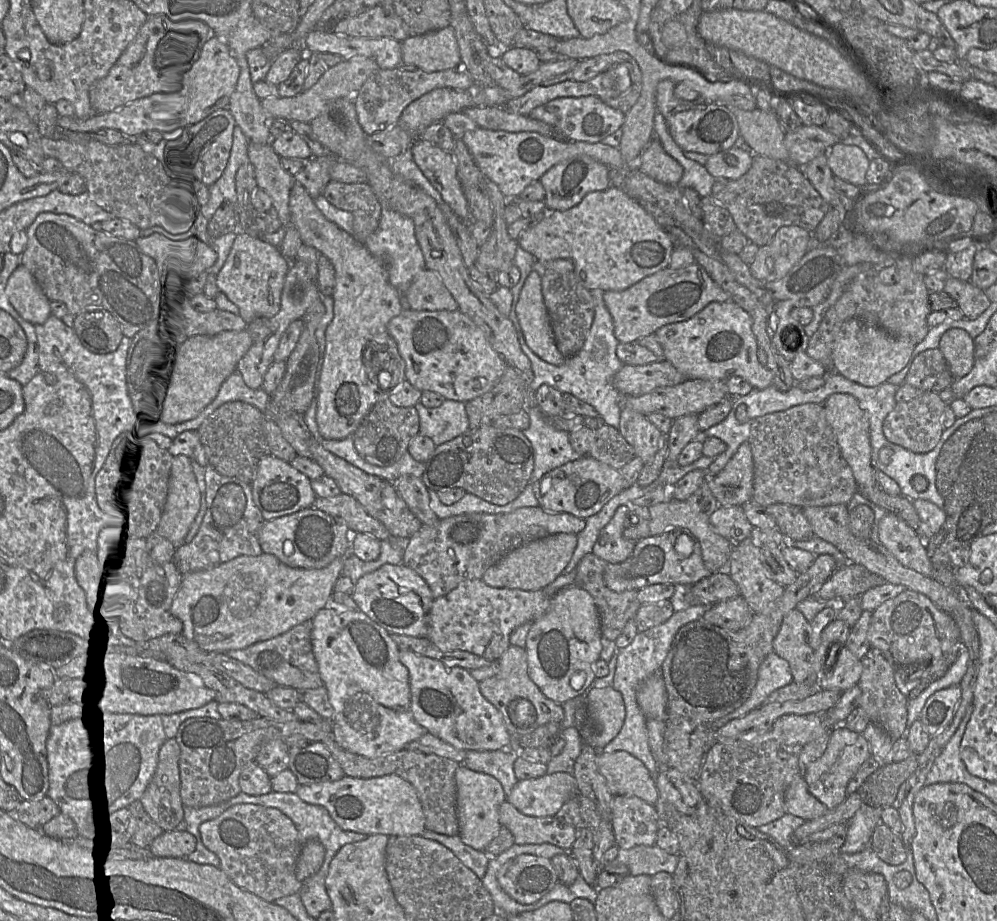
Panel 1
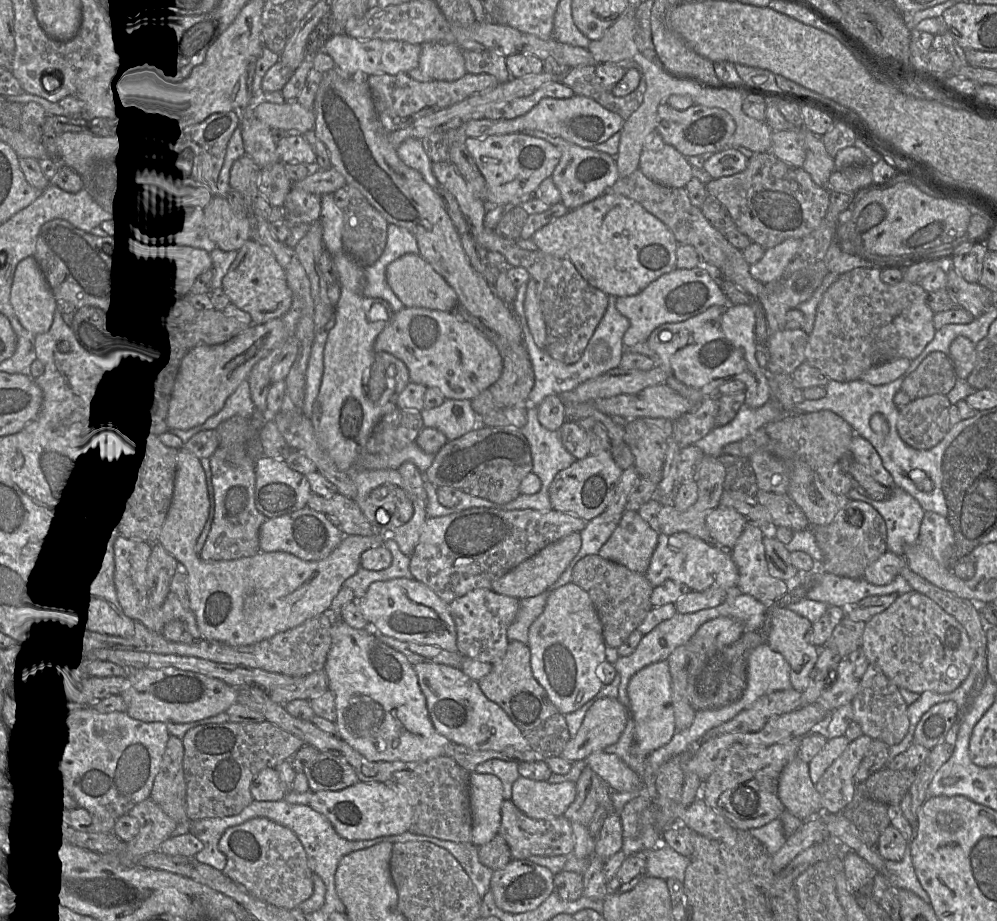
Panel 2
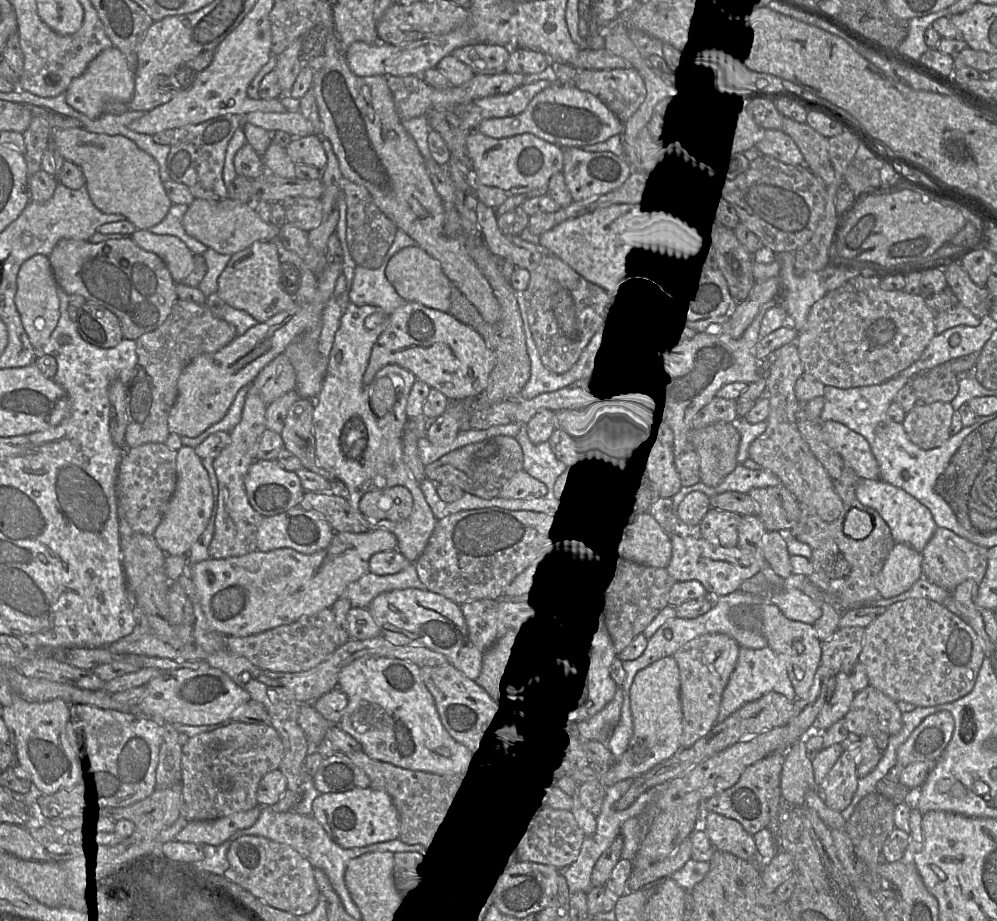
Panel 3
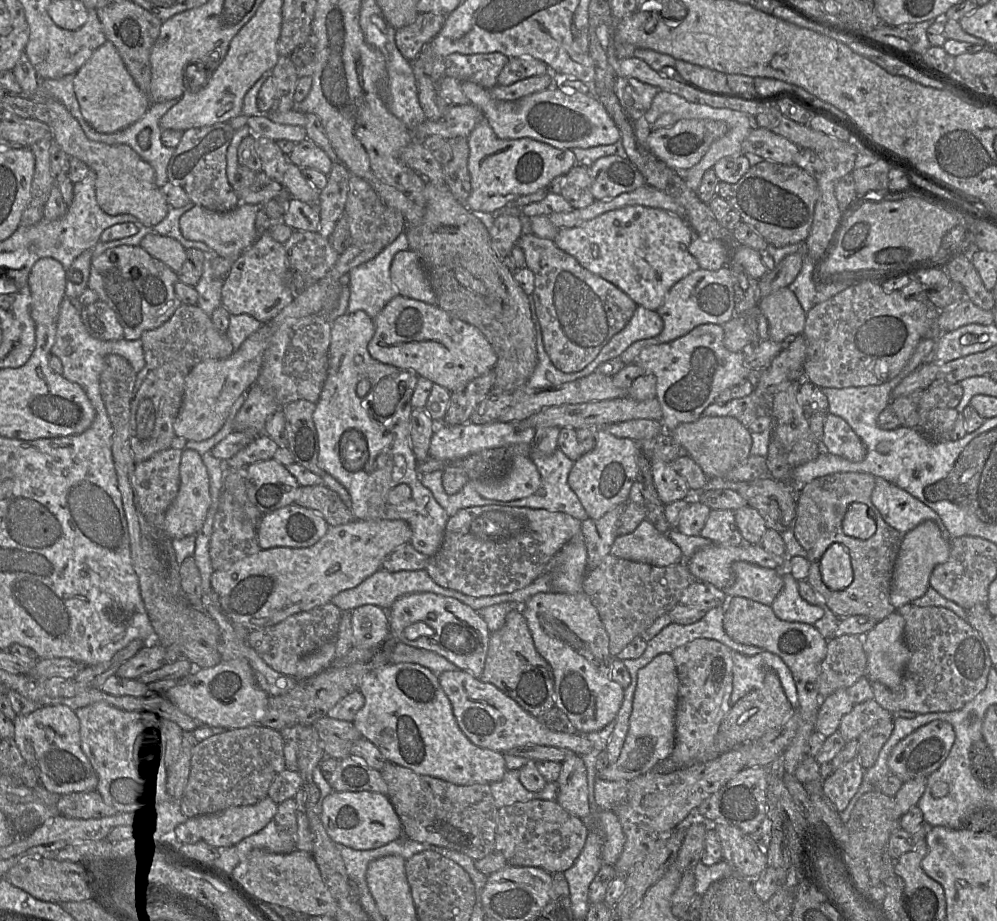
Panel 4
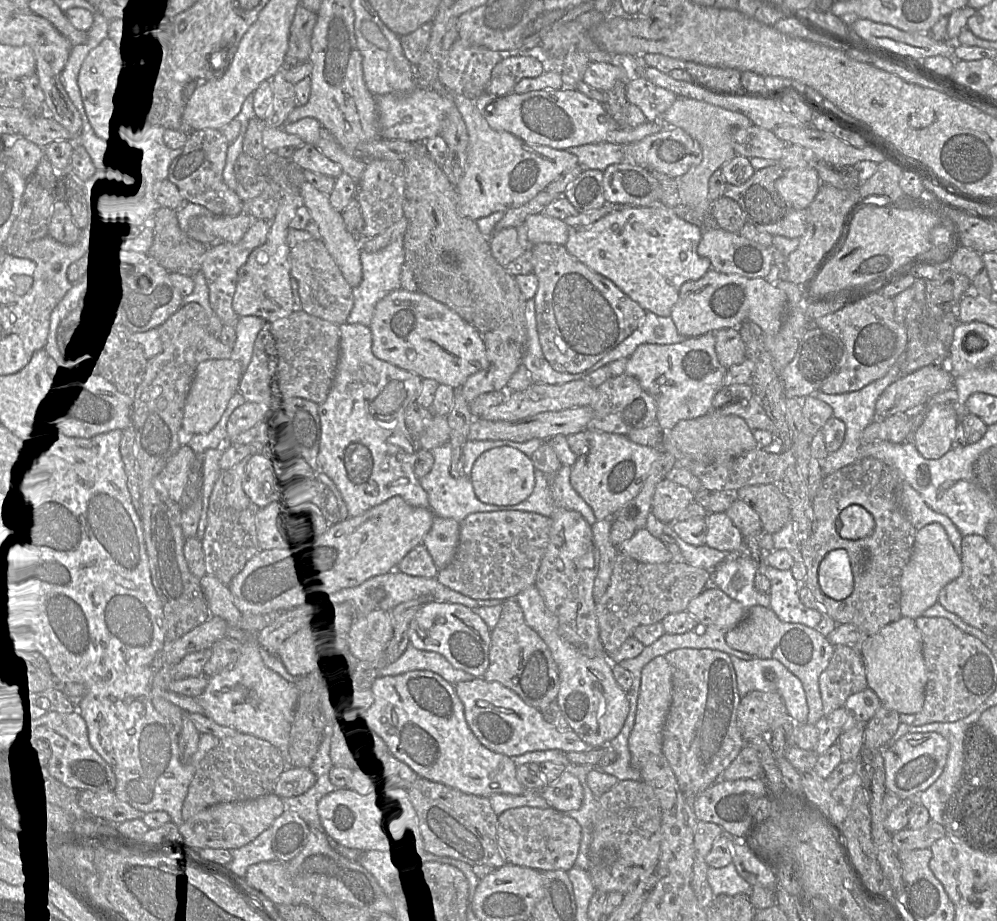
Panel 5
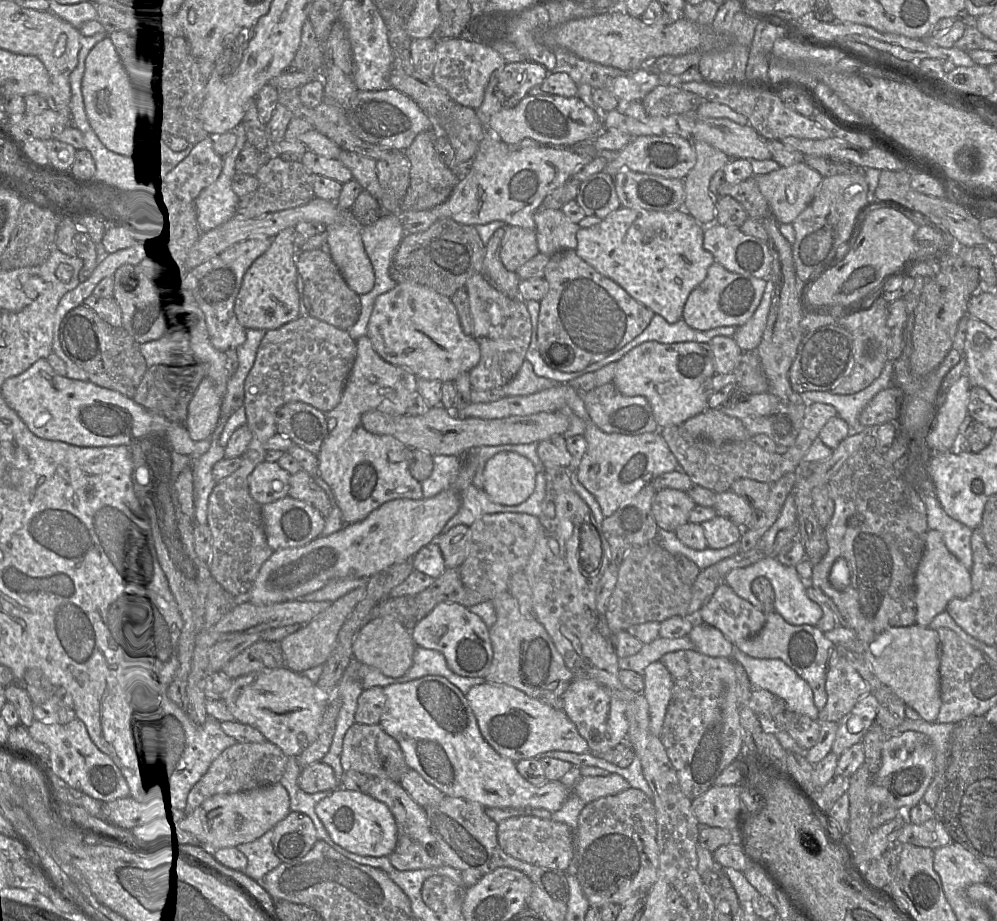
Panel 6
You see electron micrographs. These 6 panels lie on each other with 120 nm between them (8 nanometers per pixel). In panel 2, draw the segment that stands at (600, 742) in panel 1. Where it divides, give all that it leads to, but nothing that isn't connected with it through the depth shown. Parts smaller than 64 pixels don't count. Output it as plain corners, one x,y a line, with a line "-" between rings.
604,697
595,701
586,712
576,736
565,745
561,757
568,762
586,759
590,754
603,751
616,743
627,723
627,708
617,698

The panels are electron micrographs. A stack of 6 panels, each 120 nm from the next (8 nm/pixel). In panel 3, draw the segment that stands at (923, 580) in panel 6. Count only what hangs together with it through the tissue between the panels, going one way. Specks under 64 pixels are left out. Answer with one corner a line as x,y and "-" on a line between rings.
896,544
876,578
876,588
888,599
909,590
921,577
921,553
906,544

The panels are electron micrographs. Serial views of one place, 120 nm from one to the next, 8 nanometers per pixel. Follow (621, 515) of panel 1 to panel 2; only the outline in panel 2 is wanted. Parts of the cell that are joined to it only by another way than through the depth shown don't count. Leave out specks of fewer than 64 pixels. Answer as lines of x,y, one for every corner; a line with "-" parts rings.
625,510
615,530
599,549
602,558
624,565
628,569
645,573
658,542
659,531
651,526
634,510

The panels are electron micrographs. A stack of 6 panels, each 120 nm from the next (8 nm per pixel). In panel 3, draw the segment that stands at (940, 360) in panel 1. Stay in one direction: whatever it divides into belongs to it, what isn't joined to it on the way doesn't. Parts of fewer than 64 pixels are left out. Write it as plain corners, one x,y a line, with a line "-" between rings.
940,364
923,371
905,383
894,401
908,413
916,406
933,402
951,402
959,391
959,376

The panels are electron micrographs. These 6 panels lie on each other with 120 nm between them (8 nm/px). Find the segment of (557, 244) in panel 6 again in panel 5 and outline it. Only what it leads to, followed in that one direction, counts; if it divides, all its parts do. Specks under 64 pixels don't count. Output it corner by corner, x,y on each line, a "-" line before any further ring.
544,213
529,215
524,224
532,245
552,243
564,246
568,239
569,226
563,220
547,216

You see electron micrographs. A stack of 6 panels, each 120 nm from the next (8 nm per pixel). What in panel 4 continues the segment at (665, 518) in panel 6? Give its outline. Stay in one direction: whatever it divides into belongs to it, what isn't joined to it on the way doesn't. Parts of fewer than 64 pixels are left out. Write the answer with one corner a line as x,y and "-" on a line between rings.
652,461
652,476
656,491
664,504
690,498
690,489
686,480
679,475
671,463

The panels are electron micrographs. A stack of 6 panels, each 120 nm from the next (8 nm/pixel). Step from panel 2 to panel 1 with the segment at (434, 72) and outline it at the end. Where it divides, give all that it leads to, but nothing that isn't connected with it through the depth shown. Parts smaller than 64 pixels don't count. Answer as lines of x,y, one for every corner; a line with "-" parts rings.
452,27
420,36
409,36
401,42
402,63
411,64
425,72
438,72
461,68
459,46

